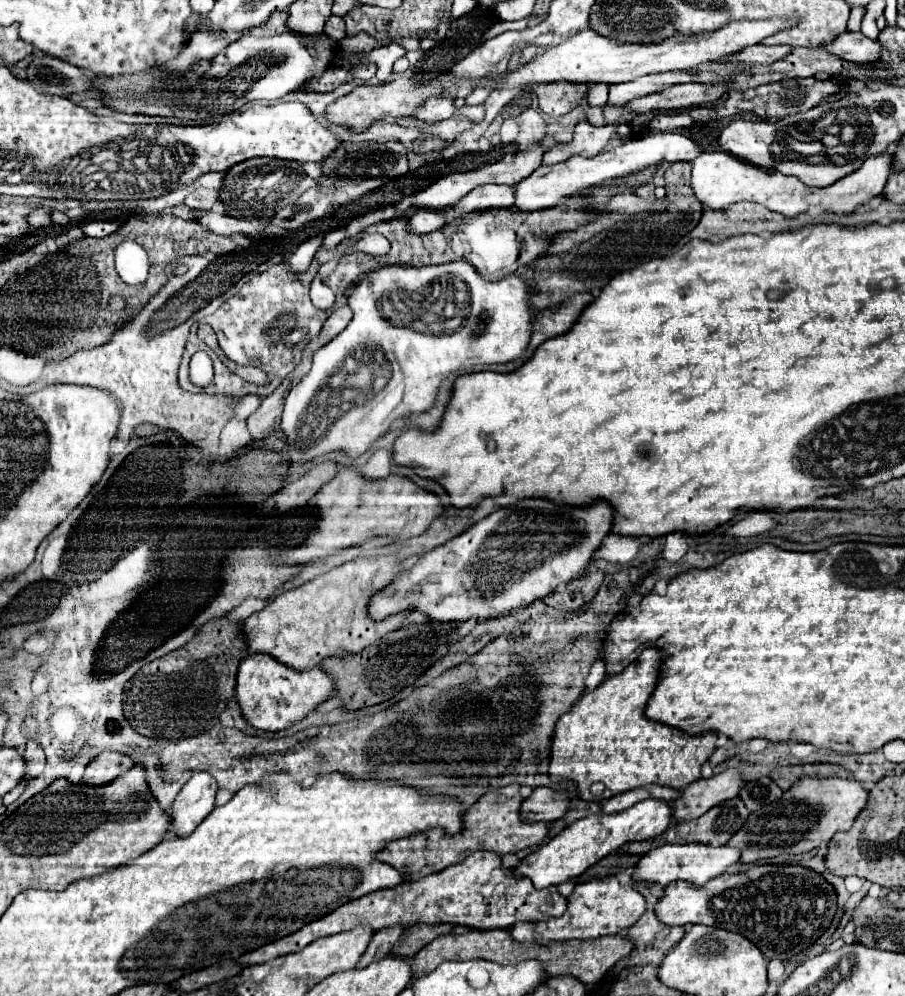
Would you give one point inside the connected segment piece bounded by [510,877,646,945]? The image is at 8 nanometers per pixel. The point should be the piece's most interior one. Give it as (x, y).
(601, 907)

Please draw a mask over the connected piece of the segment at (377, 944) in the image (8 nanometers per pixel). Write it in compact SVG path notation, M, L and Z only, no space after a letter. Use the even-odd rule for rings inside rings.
M388 927L388 929L382 929L382 931L376 931L370 939L370 945L366 949L366 953L362 955L360 963L356 967L368 967L370 963L386 957L392 949L392 945L398 941L398 937L402 935L402 927Z

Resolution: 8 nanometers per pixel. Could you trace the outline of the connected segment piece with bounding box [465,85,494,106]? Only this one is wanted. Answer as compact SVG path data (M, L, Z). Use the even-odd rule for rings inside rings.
M479 85L473 93L466 97L465 105L472 106L482 104L493 89L494 86L492 85ZM485 86L489 86L489 88Z

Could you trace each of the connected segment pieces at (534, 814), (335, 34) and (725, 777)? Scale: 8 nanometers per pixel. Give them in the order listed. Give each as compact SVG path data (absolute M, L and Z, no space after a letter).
M536 787L528 799L522 801L520 815L524 821L552 823L560 819L568 809L566 793L552 791L548 787Z
M332 15L332 17L328 19L326 27L324 27L324 33L326 33L326 35L330 35L332 39L336 39L336 41L344 39L344 37L346 37L346 25L344 25L344 19L342 19L342 17Z
M726 769L710 779L698 779L690 783L682 795L670 803L672 817L676 821L698 819L708 809L716 807L726 799L734 799L742 787L742 779L738 769Z

